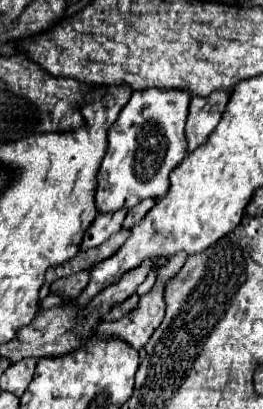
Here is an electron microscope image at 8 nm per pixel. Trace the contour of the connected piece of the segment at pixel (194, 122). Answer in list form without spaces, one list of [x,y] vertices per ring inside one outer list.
[[[214,92],[208,98],[194,96],[190,102],[190,114],[186,122],[186,140],[188,140],[188,152],[194,152],[200,148],[208,136],[218,126],[222,112],[228,104],[228,92]]]

